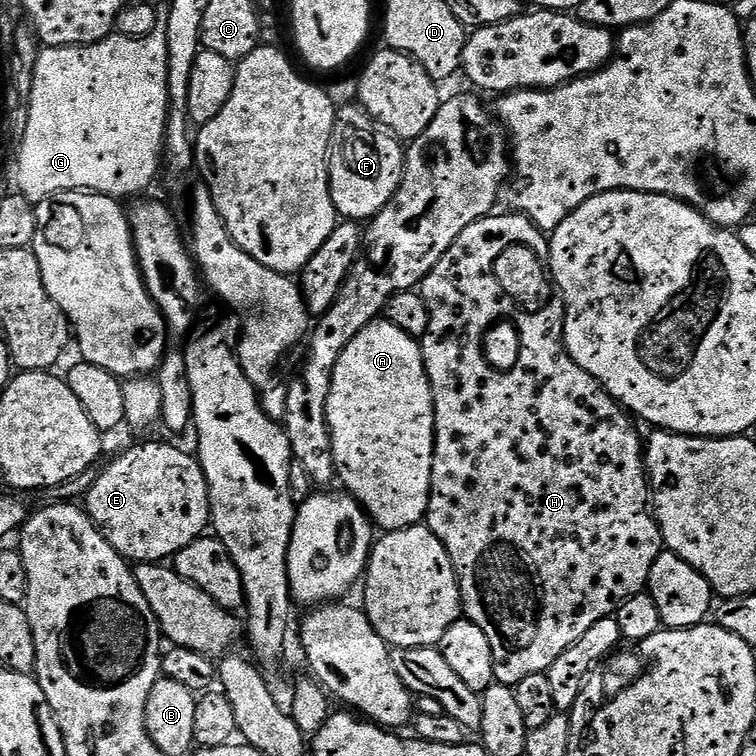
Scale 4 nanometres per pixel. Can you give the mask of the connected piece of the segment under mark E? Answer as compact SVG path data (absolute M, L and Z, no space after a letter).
M140 444L137 448L132 448L129 452L124 452L101 476L97 475L92 481L92 489L86 494L86 511L88 517L96 523L100 533L114 546L118 555L123 556L129 562L164 562L175 557L177 552L181 552L190 542L197 539L209 527L210 524L210 498L208 497L208 483L204 477L204 471L200 465L199 459L188 452L183 452L180 448L175 448L172 444Z

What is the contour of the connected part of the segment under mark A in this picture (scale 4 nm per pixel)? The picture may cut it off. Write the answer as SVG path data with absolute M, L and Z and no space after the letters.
M383 318L364 327L354 342L342 350L342 358L338 358L338 366L334 366L326 418L332 435L336 475L339 483L345 484L347 495L360 503L377 529L397 532L417 527L428 514L436 441L434 398L420 340L406 334L406 330L398 330L398 326Z

